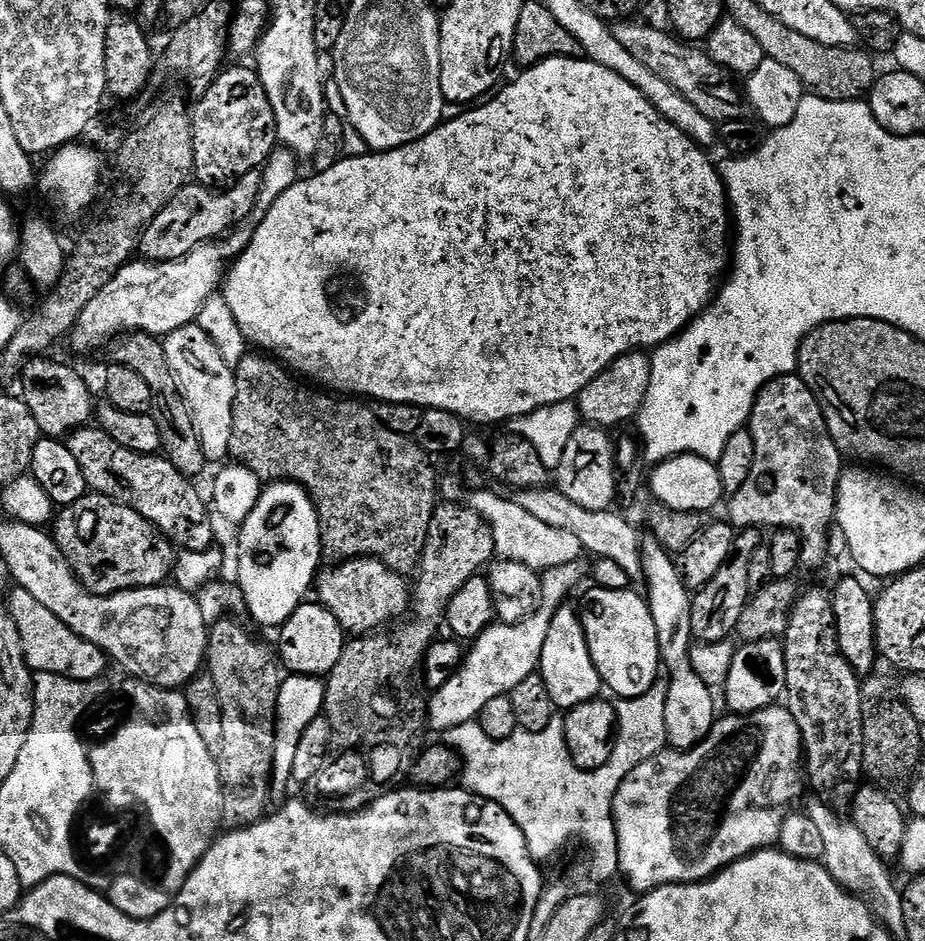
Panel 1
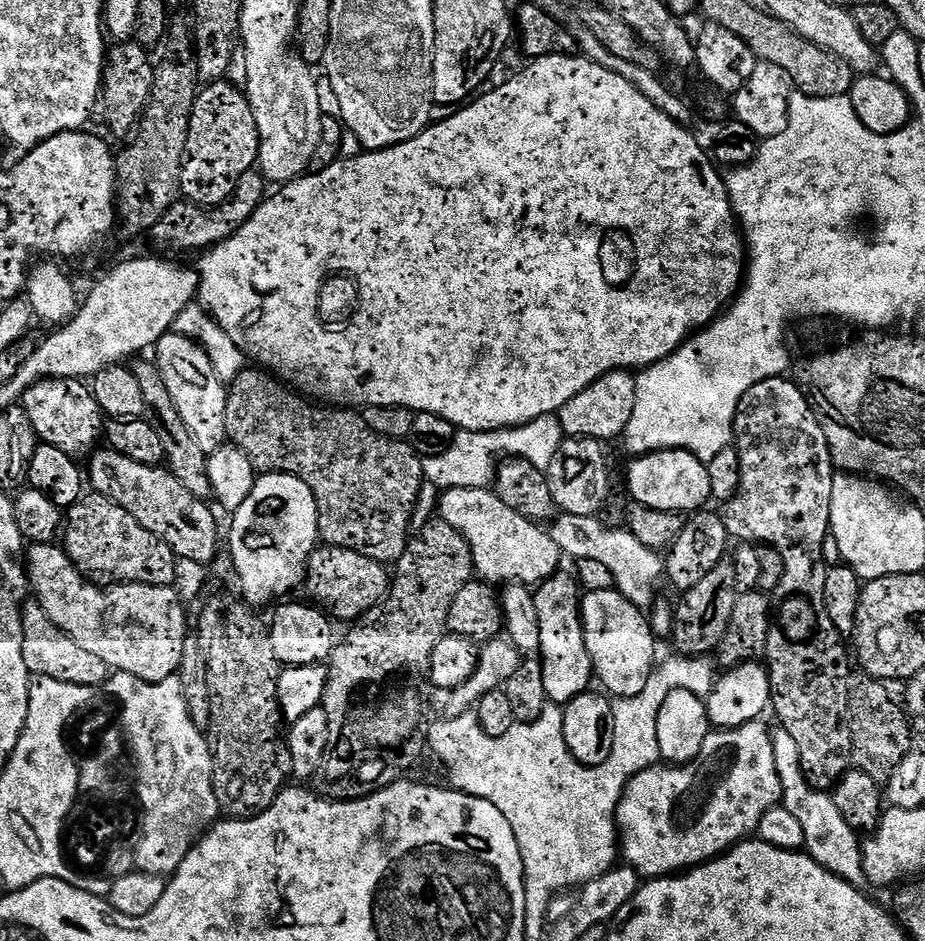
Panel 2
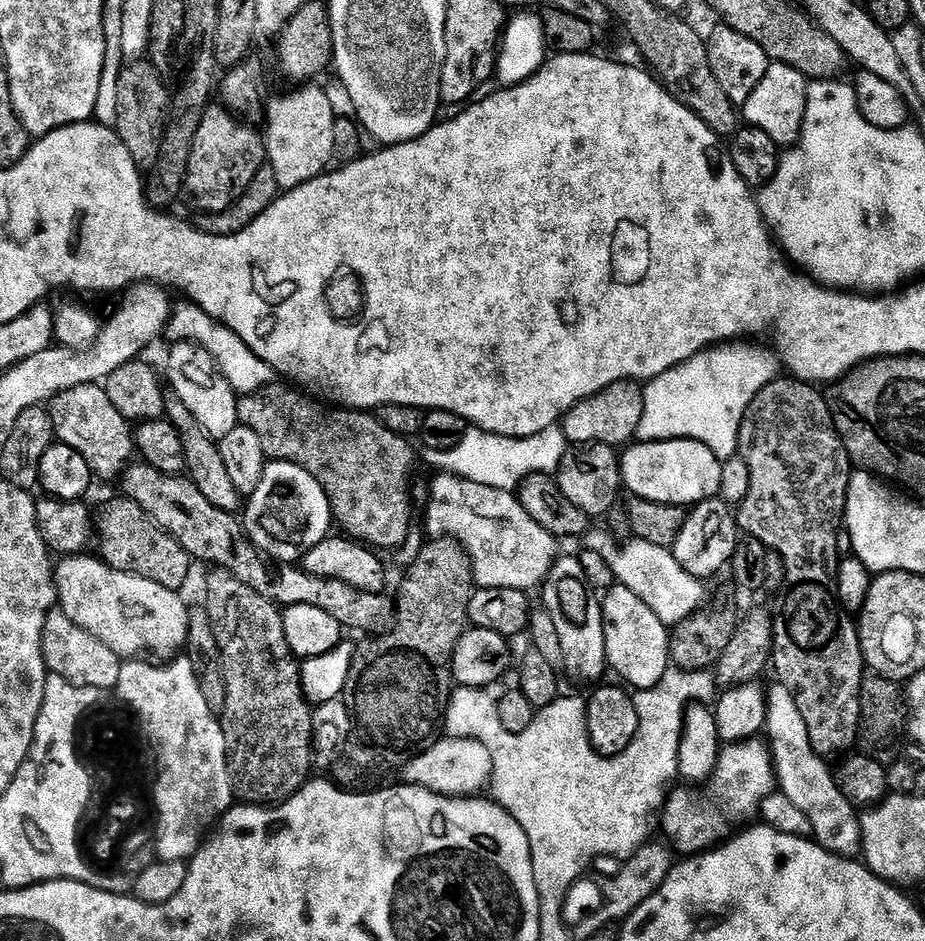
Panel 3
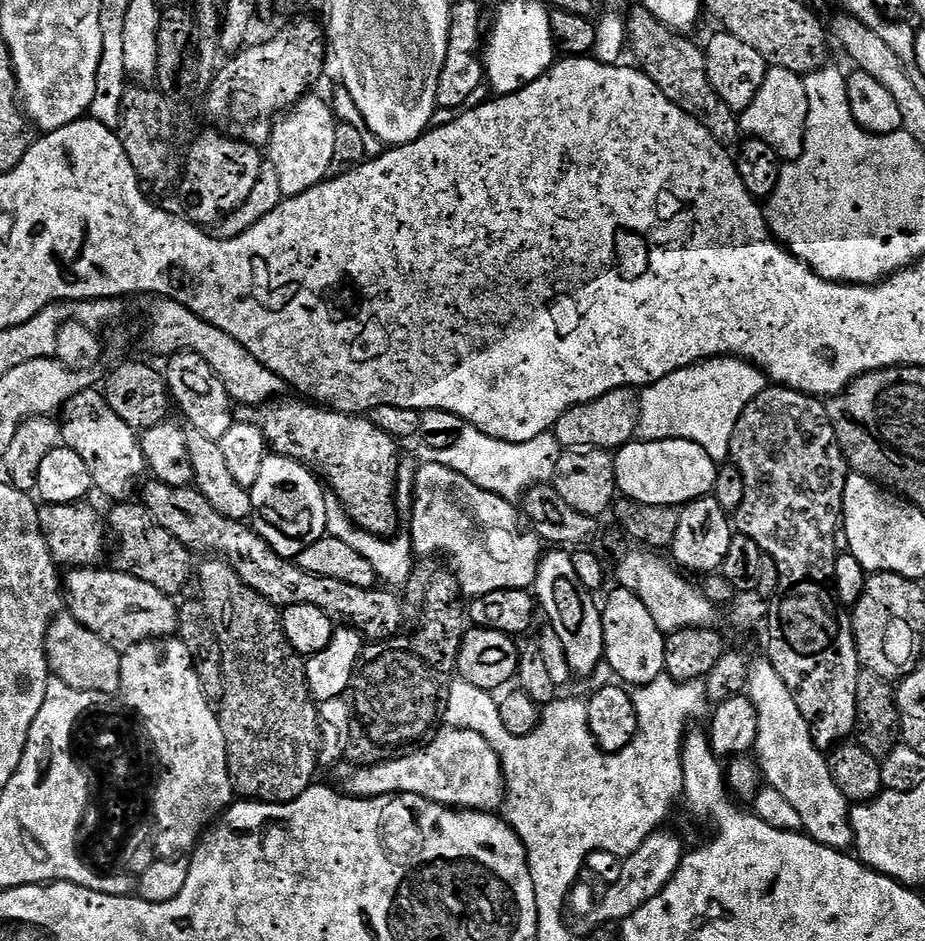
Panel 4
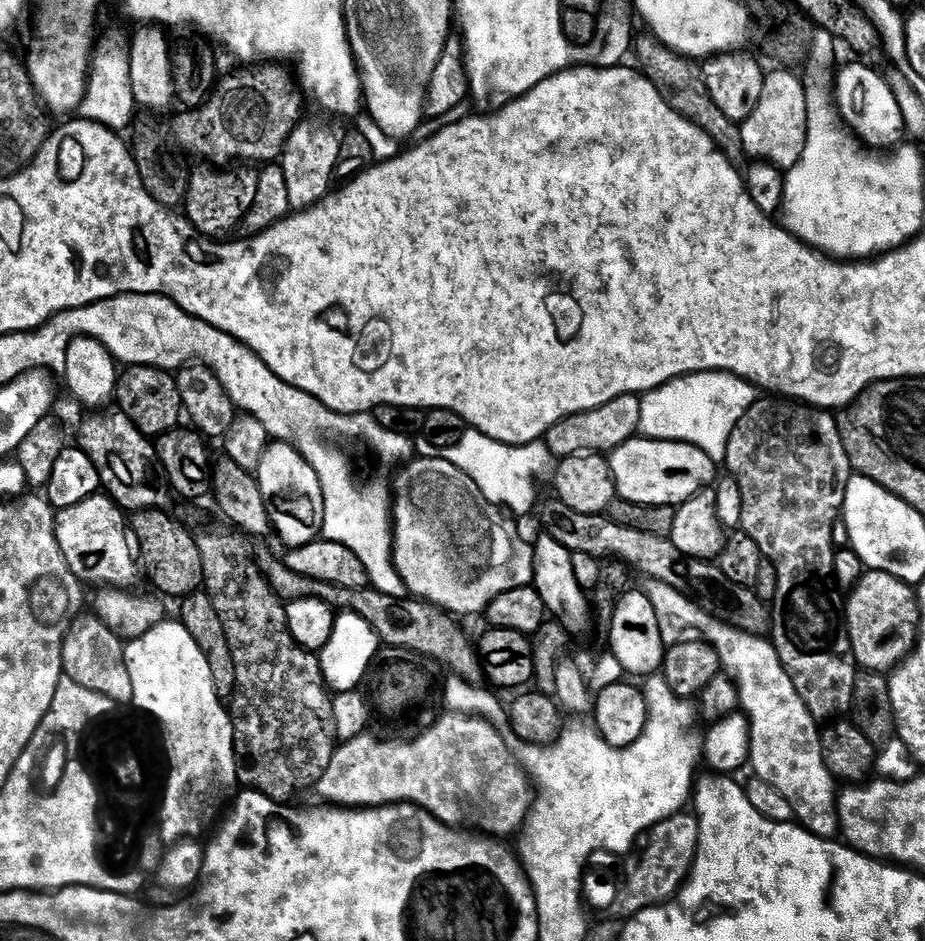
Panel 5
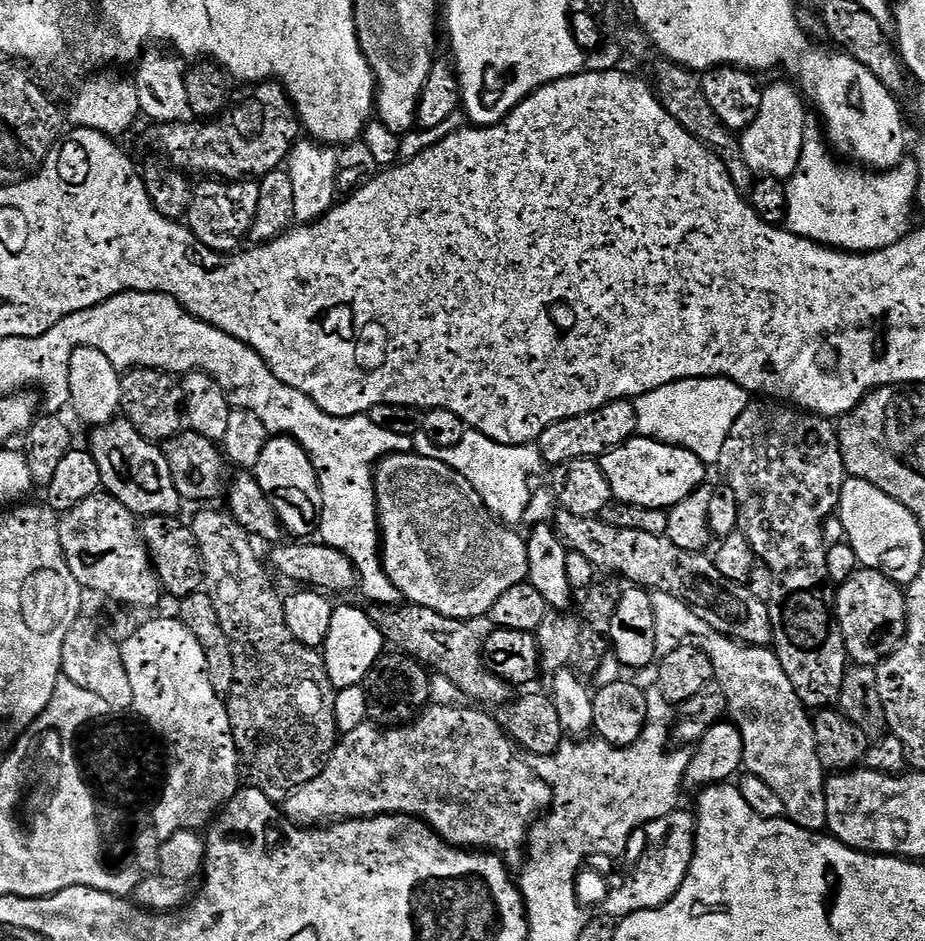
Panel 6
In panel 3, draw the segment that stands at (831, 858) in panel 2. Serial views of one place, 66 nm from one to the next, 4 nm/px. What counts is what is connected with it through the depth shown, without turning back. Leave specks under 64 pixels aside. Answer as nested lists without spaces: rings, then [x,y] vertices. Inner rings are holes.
[[[776,686],[773,692],[771,690],[767,693],[766,740],[770,745],[779,791],[790,798],[790,802],[794,802],[794,806],[798,806],[802,814],[806,814],[816,843],[835,856],[859,857],[862,845],[857,809],[840,793],[833,769],[828,769],[824,765],[827,763],[811,749],[810,738],[807,737],[798,706],[786,687]]]

